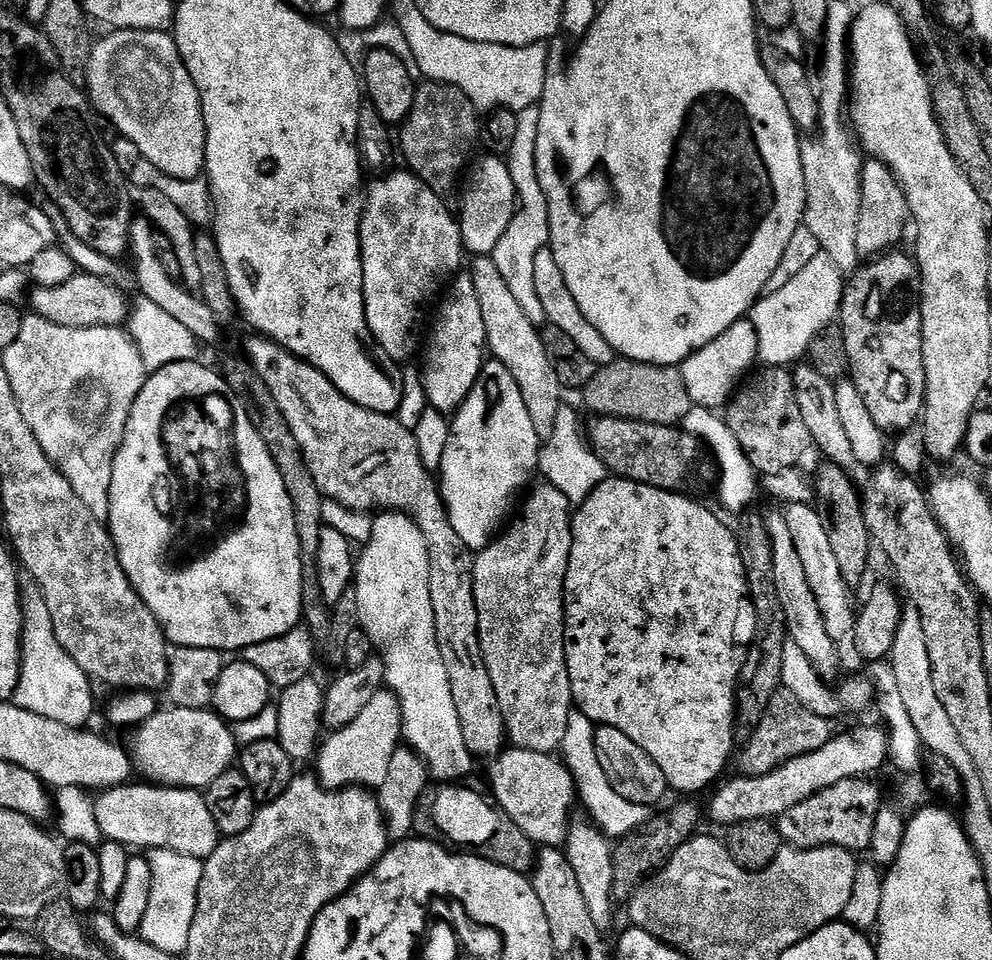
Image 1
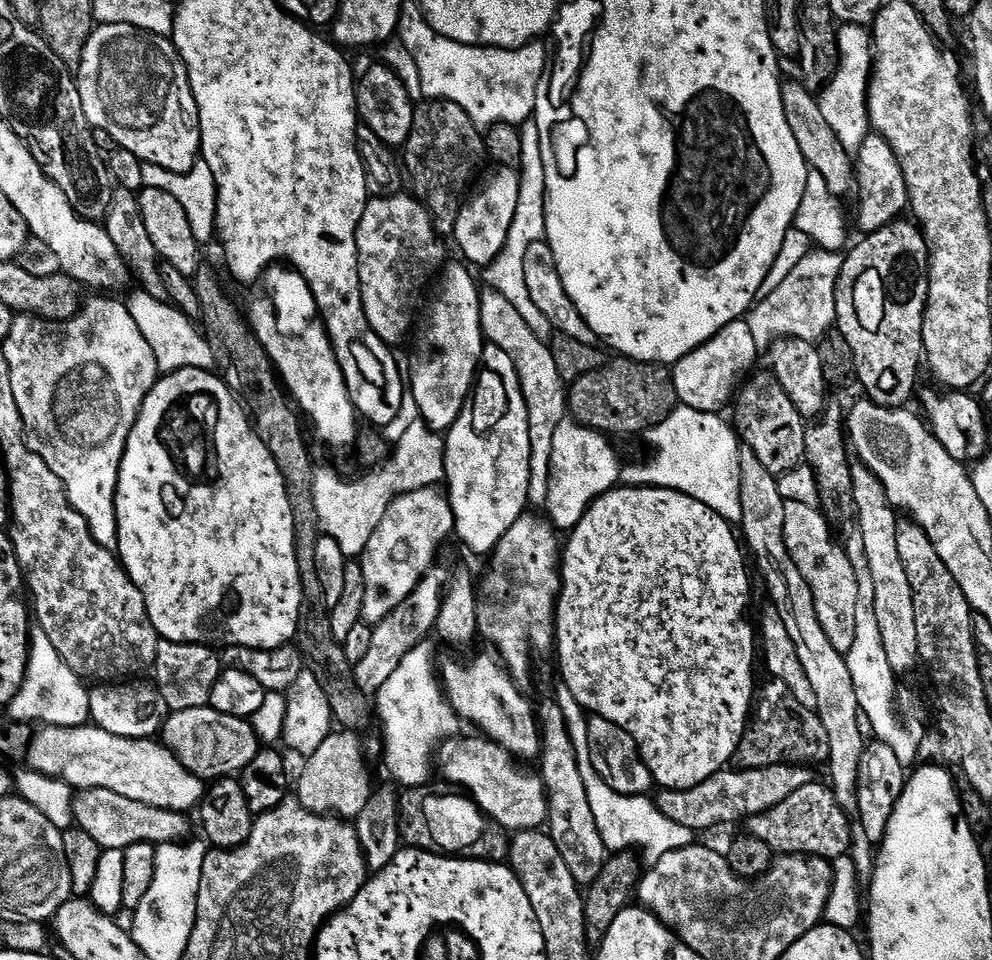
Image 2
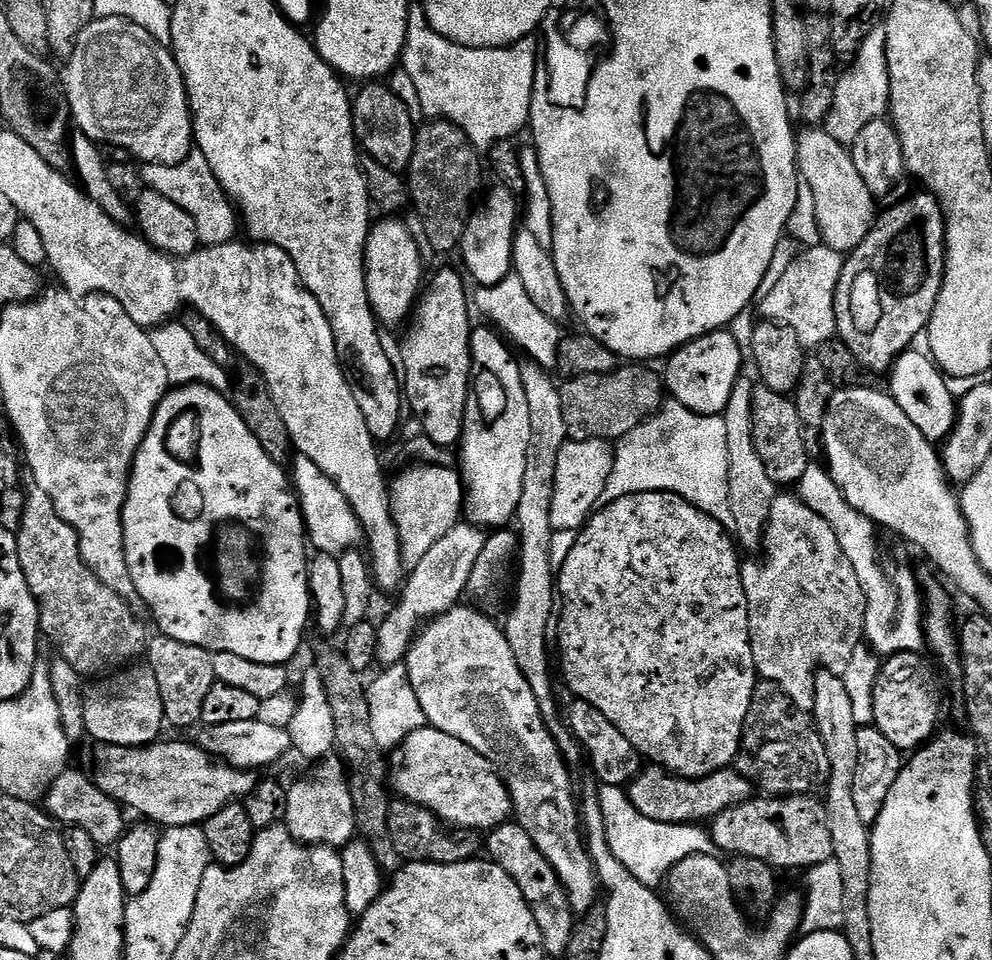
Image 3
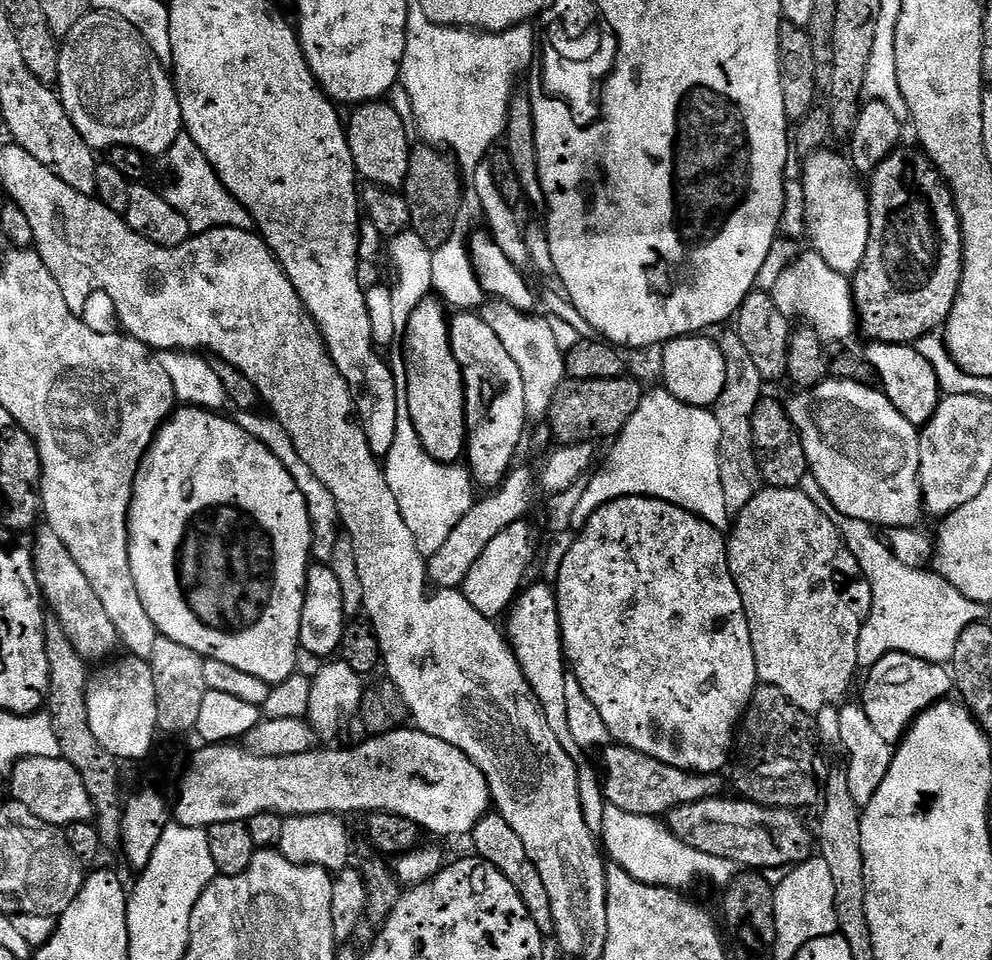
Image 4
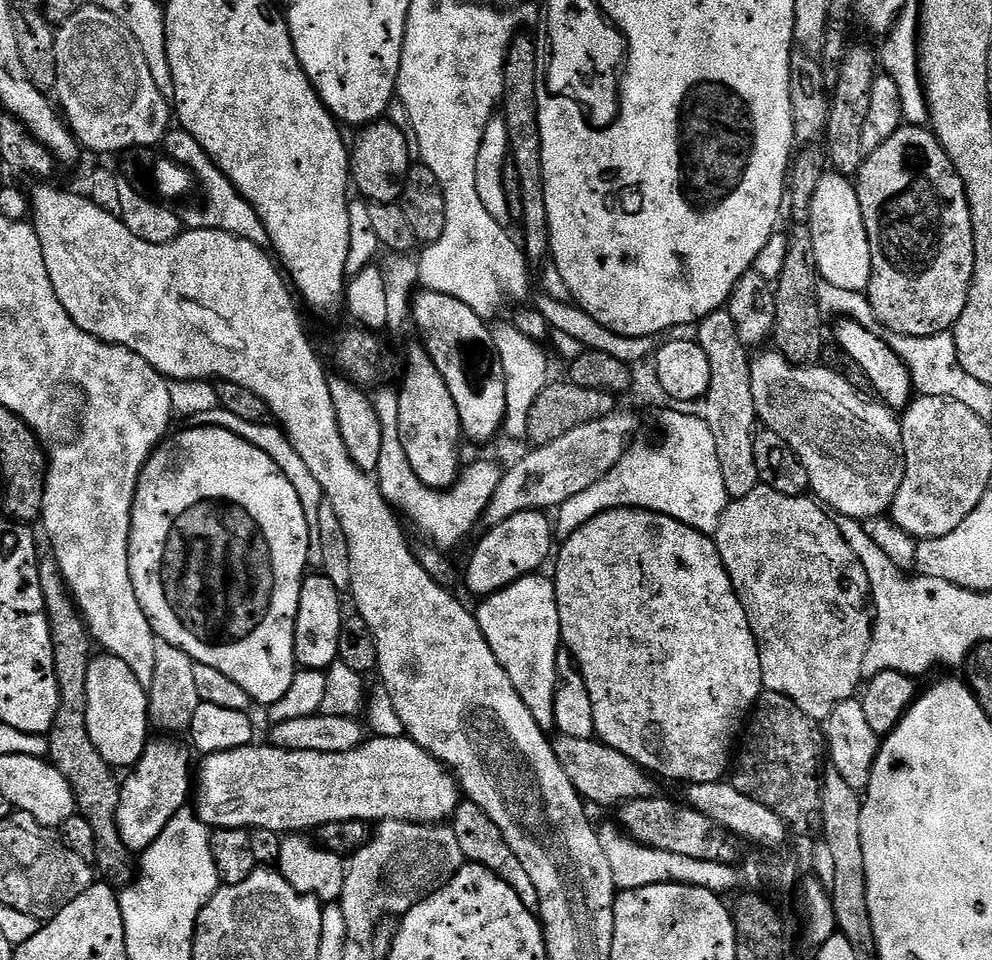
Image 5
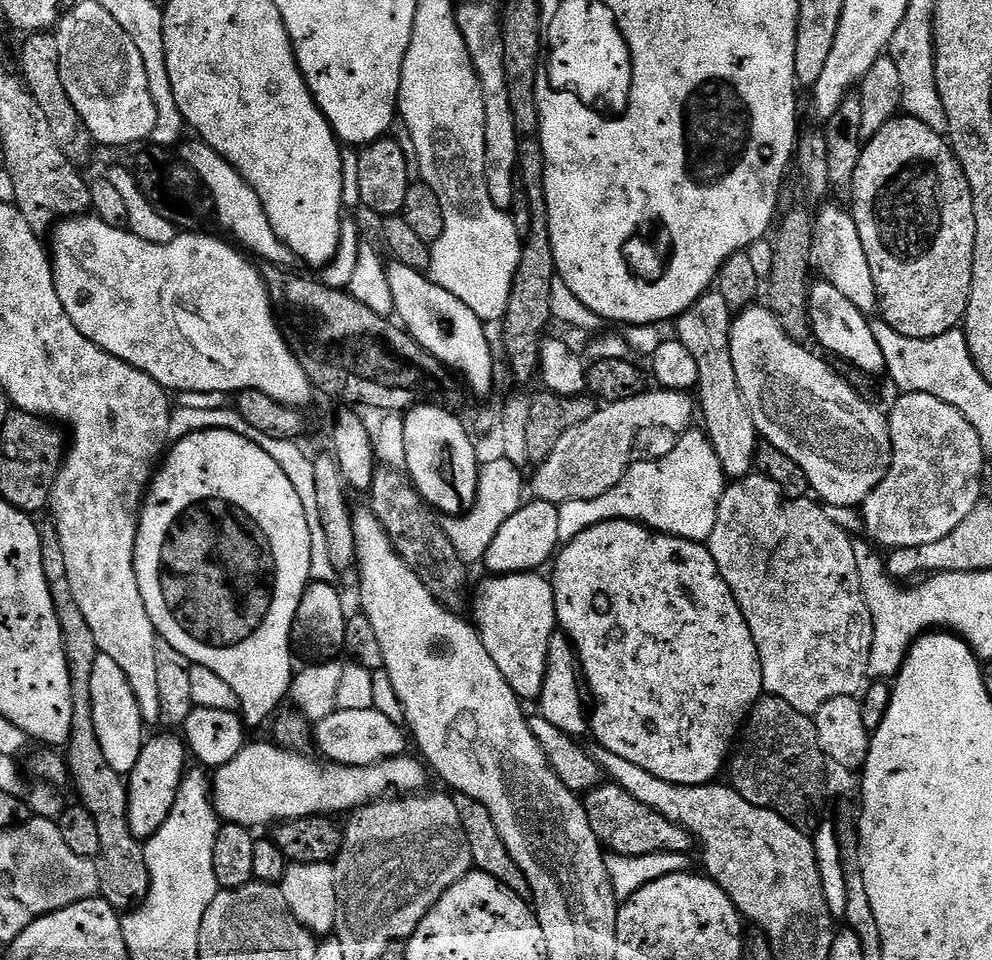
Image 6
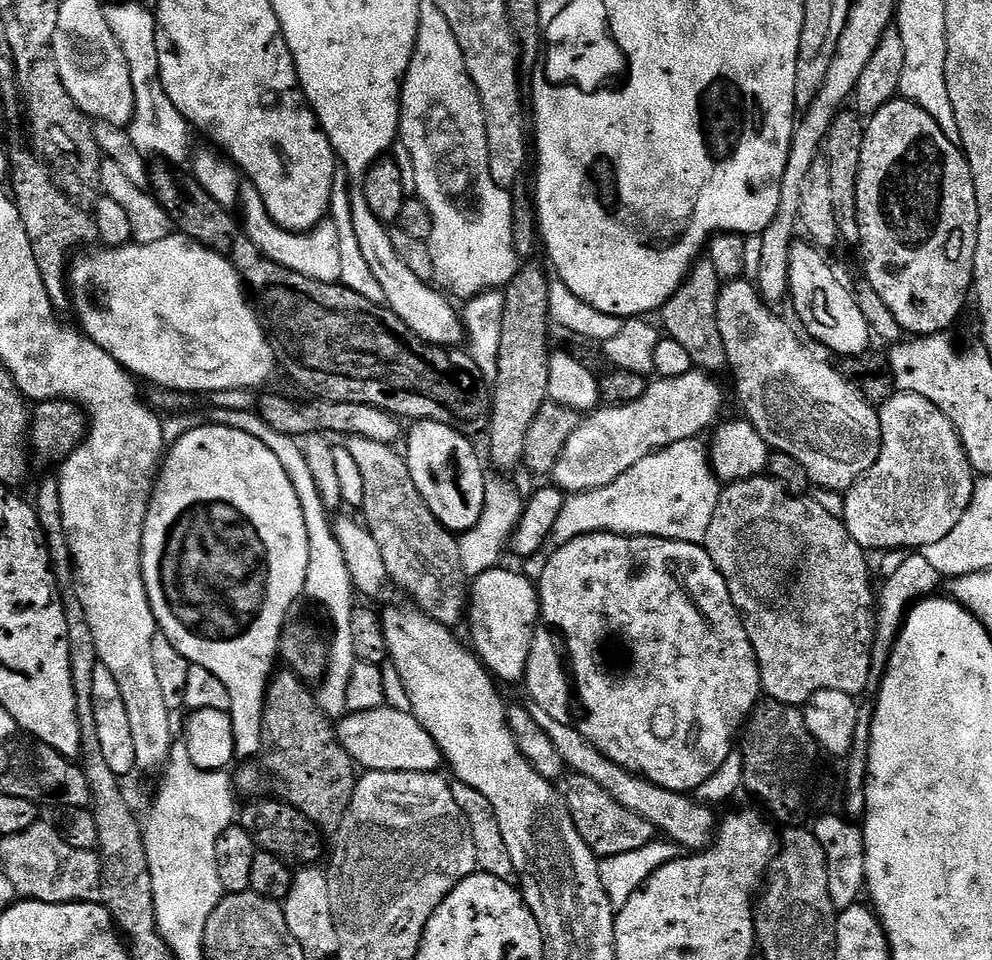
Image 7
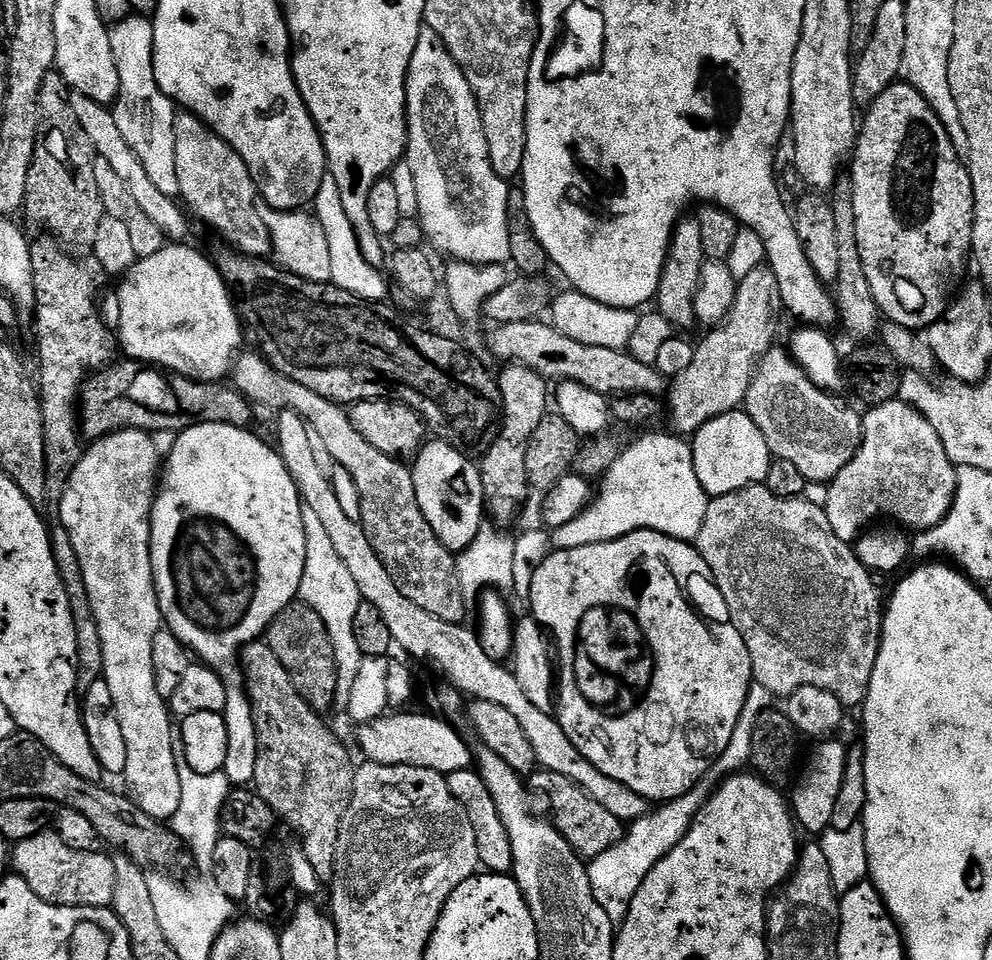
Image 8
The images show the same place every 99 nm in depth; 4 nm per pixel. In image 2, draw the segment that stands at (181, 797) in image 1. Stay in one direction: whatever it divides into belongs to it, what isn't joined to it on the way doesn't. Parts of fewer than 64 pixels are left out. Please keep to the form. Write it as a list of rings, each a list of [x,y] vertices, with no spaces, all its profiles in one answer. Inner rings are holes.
[[[86,788],[75,793],[72,801],[72,819],[75,827],[86,830],[100,849],[126,849],[135,844],[178,844],[189,839],[192,824],[189,817],[182,812],[171,812],[154,806],[146,806],[146,802],[134,802],[130,798],[122,798],[122,794],[114,794],[114,790],[98,790]]]

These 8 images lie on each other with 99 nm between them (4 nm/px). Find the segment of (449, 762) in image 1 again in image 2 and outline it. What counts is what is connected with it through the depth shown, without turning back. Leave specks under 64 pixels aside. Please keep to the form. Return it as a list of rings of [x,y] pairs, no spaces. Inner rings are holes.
[[[439,487],[423,488],[402,494],[392,500],[386,510],[386,518],[378,522],[378,530],[370,538],[358,563],[366,582],[366,598],[362,602],[363,623],[381,624],[390,613],[422,582],[429,570],[437,563],[436,548],[444,544],[447,536],[456,530],[454,510],[447,495]],[[425,642],[414,646],[406,658],[402,658],[402,666],[390,674],[386,686],[378,690],[374,697],[374,712],[384,724],[384,762],[394,781],[399,787],[412,788],[427,785],[434,772],[434,759],[438,750],[445,741],[455,739],[461,732],[462,721],[456,711],[448,703],[441,681],[438,679],[438,664],[432,661],[431,643]]]

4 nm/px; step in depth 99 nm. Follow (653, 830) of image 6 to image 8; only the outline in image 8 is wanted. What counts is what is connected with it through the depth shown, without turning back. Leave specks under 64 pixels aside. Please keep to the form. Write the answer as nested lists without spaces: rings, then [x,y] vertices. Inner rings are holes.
[[[537,770],[530,777],[530,784],[535,791],[545,797],[550,809],[550,819],[556,829],[570,842],[570,846],[580,855],[581,860],[590,862],[598,854],[606,854],[610,846],[614,846],[624,836],[625,821],[614,818],[610,810],[606,810],[599,802],[594,802],[570,778],[562,778],[562,774],[554,774]]]

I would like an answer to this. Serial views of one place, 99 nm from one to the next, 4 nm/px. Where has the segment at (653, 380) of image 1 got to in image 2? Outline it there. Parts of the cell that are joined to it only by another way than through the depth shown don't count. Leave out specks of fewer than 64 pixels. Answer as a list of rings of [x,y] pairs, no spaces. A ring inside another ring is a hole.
[[[612,358],[603,368],[571,381],[568,410],[571,419],[609,437],[646,434],[678,406],[672,372],[663,364],[644,364],[641,360]]]

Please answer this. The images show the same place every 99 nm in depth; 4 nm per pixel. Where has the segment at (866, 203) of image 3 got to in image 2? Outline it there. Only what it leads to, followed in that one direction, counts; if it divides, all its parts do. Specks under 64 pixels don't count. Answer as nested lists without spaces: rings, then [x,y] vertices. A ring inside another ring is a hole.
[[[802,82],[785,83],[782,87],[782,110],[786,110],[786,122],[790,122],[790,130],[794,130],[794,139],[798,142],[798,150],[802,150],[802,158],[806,158],[811,171],[822,174],[826,186],[830,186],[832,195],[844,198],[848,191],[854,188],[853,157],[838,142],[838,134],[830,130],[826,118],[822,118],[820,101],[815,93]]]

